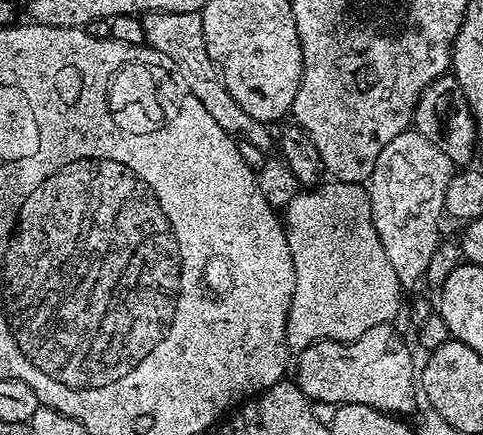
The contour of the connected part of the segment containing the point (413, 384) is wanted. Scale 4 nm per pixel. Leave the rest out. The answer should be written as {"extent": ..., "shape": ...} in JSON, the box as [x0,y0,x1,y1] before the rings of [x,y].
{"extent":[294,323,418,417],"shape":[[[392,323],[374,325],[352,343],[317,339],[294,359],[294,382],[316,405],[357,403],[370,405],[397,417],[408,417],[418,399],[418,375],[412,371],[412,355]]]}

